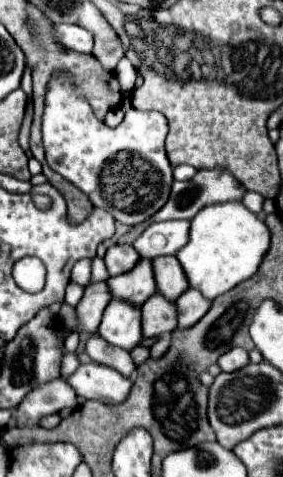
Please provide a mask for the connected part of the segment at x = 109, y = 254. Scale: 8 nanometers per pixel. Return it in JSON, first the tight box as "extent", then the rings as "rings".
{"extent":[104,245,140,275],"rings":[[[114,245],[104,255],[104,263],[106,263],[106,269],[110,275],[128,273],[130,269],[136,267],[138,261],[140,261],[140,257],[132,245]]]}

